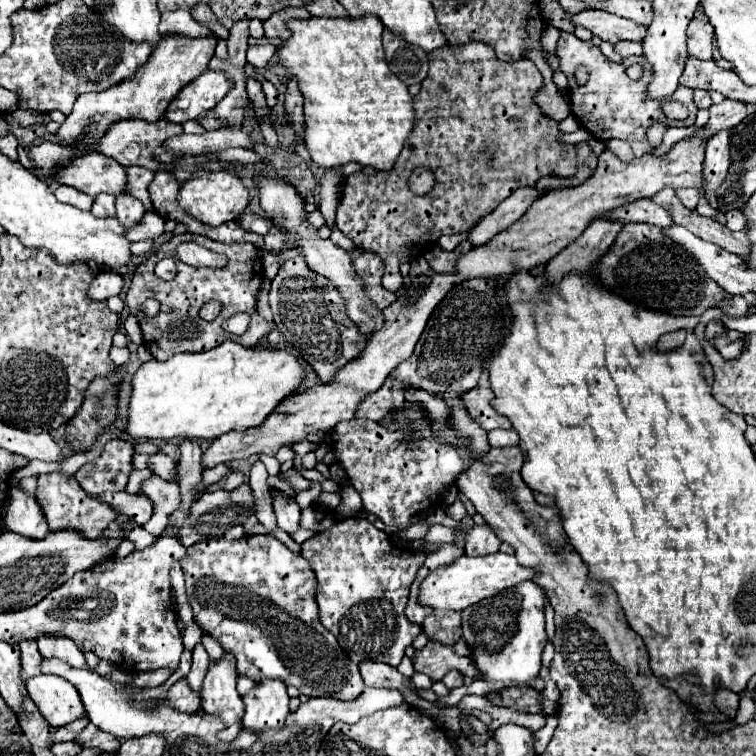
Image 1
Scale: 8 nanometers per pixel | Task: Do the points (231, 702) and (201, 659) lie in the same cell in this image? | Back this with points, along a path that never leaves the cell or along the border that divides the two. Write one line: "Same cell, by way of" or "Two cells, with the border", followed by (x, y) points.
Two cells, with the border (200, 694), (201, 689), (203, 688), (205, 677), (207, 676), (207, 671), (211, 660)

